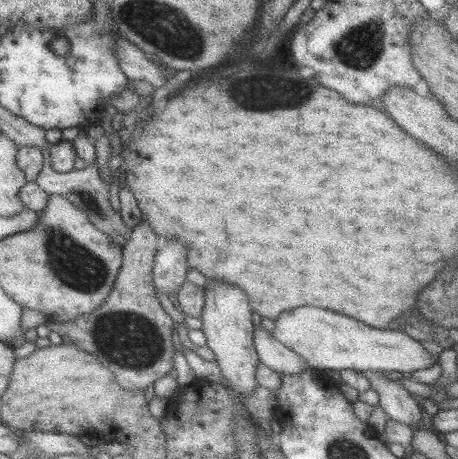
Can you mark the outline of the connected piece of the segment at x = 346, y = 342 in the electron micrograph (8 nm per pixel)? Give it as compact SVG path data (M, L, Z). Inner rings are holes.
M294 308L286 310L275 320L275 328L271 332L282 344L285 344L290 350L299 354L310 368L324 369L334 371L353 370L353 371L386 371L392 372L410 372L432 366L438 363L438 349L434 346L428 346L424 343L414 340L410 335L395 329L372 328L368 324L354 320L350 316L330 312L324 308Z

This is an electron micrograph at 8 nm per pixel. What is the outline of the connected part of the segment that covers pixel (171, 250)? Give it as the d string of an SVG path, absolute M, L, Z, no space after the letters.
M168 238L168 244L164 248L160 248L155 256L153 284L160 292L164 292L172 300L174 300L176 292L182 286L182 283L187 280L186 273L190 266L186 256L188 256L188 248L180 240L172 240L172 238Z

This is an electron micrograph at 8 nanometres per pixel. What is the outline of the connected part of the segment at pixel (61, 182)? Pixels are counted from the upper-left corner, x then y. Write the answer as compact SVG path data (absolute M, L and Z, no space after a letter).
M46 158L46 160L44 160L42 172L38 174L38 178L36 178L34 182L36 182L36 185L40 186L42 190L46 191L48 195L58 194L70 200L74 206L77 206L88 215L88 218L96 228L99 228L108 236L111 236L113 232L118 231L126 240L129 239L133 229L127 227L122 221L120 213L112 209L110 201L108 200L108 194L110 192L109 185L104 183L102 178L100 178L98 167L86 165L83 170L73 169L71 172L56 172L56 170L52 170L50 160Z

